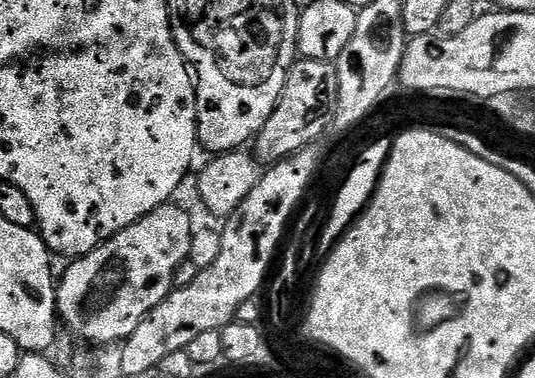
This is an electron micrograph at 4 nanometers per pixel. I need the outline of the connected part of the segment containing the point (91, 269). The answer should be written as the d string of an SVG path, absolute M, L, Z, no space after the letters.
M176 204L159 206L129 228L102 242L93 252L82 254L68 265L63 278L57 282L57 314L76 339L87 344L119 344L131 335L133 328L157 304L166 300L173 289L173 274L182 262L189 259L189 244L193 221Z

